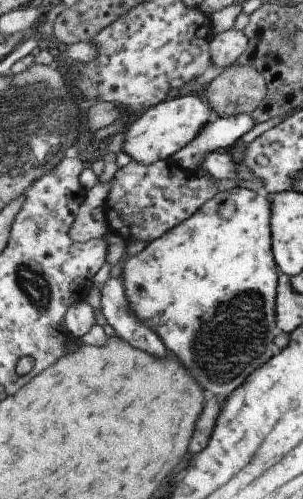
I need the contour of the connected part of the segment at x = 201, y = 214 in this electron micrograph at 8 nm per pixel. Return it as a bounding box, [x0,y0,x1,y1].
[103,186,282,396]

